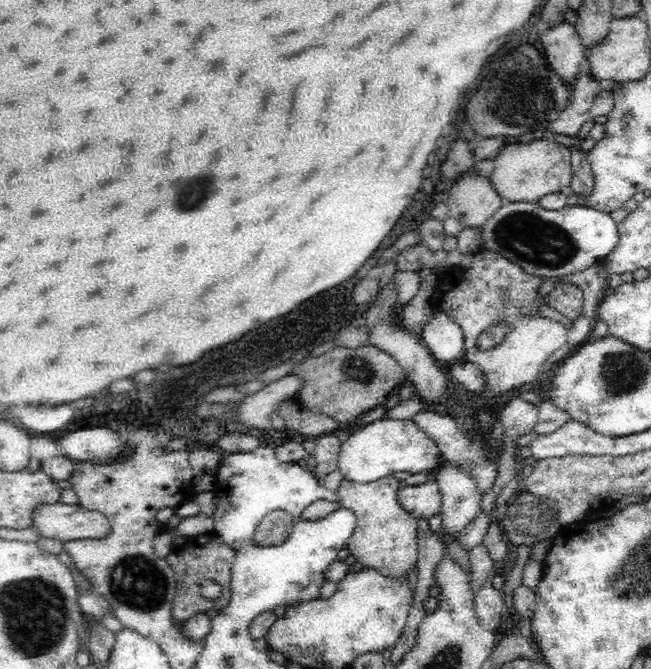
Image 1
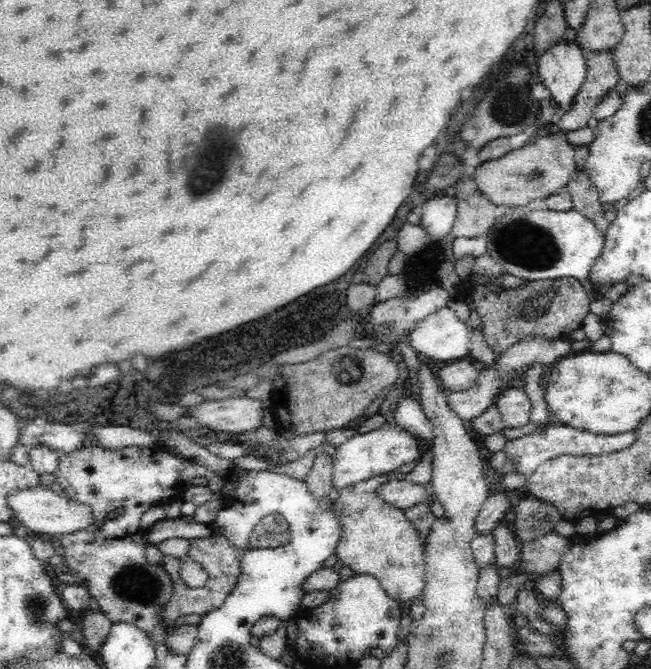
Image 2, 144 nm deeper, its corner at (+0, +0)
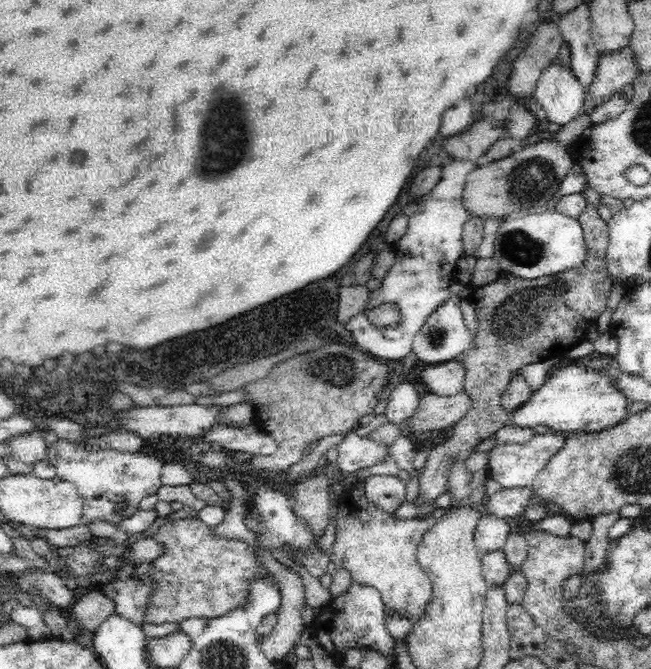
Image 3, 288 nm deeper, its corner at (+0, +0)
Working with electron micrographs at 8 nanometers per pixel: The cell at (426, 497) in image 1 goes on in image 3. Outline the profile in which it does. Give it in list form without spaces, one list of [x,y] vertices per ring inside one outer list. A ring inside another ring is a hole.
[[[370,476],[364,482],[366,498],[380,510],[394,514],[406,502],[406,486],[396,476]]]

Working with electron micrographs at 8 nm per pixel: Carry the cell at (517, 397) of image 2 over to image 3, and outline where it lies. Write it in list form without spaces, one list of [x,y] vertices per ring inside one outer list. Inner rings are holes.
[[[570,362],[566,368],[554,368],[546,384],[536,392],[530,390],[524,376],[512,376],[510,384],[502,394],[502,408],[510,416],[512,426],[548,426],[552,432],[568,434],[594,434],[610,430],[624,418],[628,418],[628,406],[628,398],[624,398],[614,386],[610,372],[592,372],[582,362]]]

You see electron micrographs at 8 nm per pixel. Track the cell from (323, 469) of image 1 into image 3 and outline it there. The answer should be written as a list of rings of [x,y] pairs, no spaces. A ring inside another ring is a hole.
[[[330,470],[322,474],[310,474],[302,482],[294,484],[292,490],[296,494],[296,514],[306,518],[314,536],[320,540],[328,526],[328,512],[332,508],[332,498],[328,486],[332,484]]]

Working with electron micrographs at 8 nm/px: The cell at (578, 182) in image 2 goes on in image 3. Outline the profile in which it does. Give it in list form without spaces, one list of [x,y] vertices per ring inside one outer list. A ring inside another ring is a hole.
[[[590,194],[586,196],[588,204],[578,220],[584,230],[588,254],[580,268],[536,280],[522,280],[510,272],[502,272],[496,282],[474,290],[472,296],[466,298],[478,314],[480,328],[470,350],[460,354],[456,362],[466,366],[464,392],[470,394],[472,406],[466,416],[450,428],[450,440],[442,442],[428,454],[428,462],[424,464],[420,476],[418,498],[414,502],[404,502],[398,510],[394,510],[396,520],[430,516],[436,510],[436,498],[448,490],[450,466],[458,460],[468,460],[472,450],[482,440],[494,436],[500,428],[510,424],[510,416],[502,408],[502,394],[512,380],[512,372],[532,362],[554,358],[560,360],[576,344],[590,338],[590,330],[596,326],[598,316],[608,310],[608,300],[612,294],[612,276],[606,268],[606,250],[610,246],[608,224],[596,210],[596,198]]]

